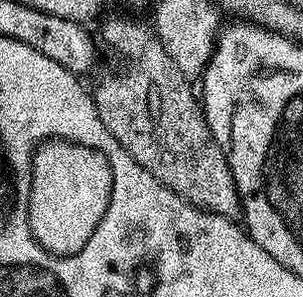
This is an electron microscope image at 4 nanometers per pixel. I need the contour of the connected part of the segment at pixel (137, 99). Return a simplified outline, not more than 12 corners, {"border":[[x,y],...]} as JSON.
{"border":[[106,18],[120,67],[91,91],[150,178],[242,211],[193,83],[149,23]]}

